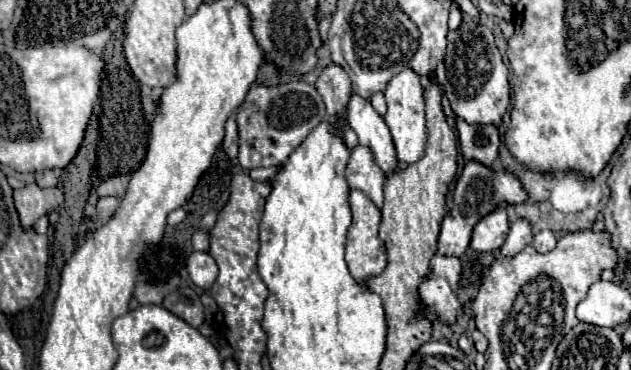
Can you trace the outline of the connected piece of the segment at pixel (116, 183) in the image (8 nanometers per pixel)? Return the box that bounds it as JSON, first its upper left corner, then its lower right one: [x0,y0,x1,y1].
[96,176,128,200]

